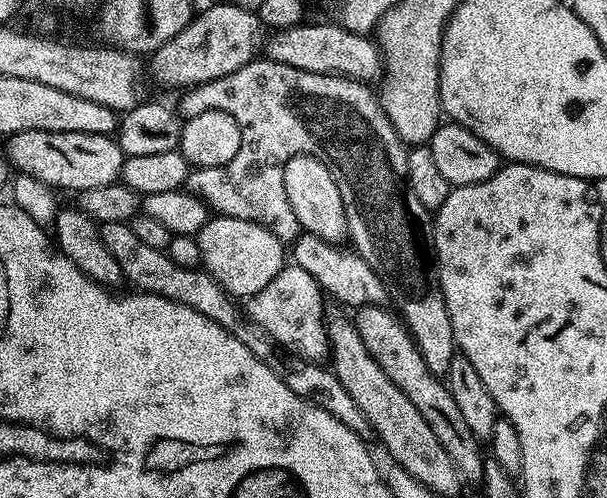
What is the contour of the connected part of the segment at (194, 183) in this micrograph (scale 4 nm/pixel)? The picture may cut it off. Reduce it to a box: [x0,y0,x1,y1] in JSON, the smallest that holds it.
[179,57,458,377]

